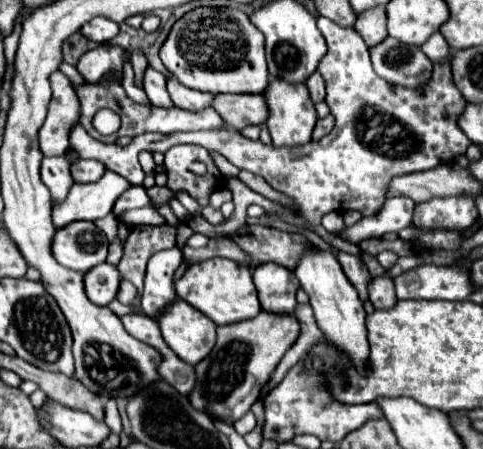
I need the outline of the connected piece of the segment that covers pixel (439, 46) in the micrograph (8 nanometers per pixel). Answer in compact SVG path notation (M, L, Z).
M435 32L423 46L421 46L421 50L431 58L431 60L445 60L447 56L449 56L449 52L451 52L451 48L449 48L449 44L445 42L445 38L439 34L439 32Z

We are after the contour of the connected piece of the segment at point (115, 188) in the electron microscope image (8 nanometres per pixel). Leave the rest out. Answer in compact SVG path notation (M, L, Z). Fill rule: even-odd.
M107 172L93 184L73 184L63 202L53 204L53 224L63 228L77 220L99 220L113 210L121 192L131 184L115 172Z

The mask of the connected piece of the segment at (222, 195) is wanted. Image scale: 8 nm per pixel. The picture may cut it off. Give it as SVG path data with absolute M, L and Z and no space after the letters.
M219 188L219 190L215 190L215 192L211 194L209 204L211 204L213 208L221 208L221 204L227 202L227 200L231 200L231 190L229 190L229 188Z

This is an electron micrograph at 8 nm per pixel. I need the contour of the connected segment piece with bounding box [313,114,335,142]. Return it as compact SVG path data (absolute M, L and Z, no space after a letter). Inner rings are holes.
M329 114L329 116L325 116L325 118L319 118L317 120L317 124L315 124L315 130L313 130L313 140L317 142L317 140L321 140L325 134L329 134L331 132L331 128L333 128L333 116Z

